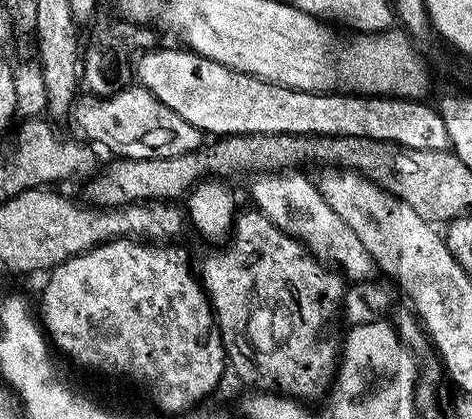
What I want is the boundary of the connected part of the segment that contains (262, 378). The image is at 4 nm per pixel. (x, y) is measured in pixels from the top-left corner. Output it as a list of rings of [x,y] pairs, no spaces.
[[[257,209],[241,210],[237,214],[228,245],[225,251],[205,261],[202,286],[212,304],[227,358],[244,358],[248,362],[240,375],[241,381],[249,383],[252,389],[279,393],[297,401],[323,396],[338,375],[338,343],[332,339],[320,339],[320,334],[335,315],[341,314],[345,276],[331,266],[323,267],[320,264],[323,262],[300,240],[276,227]]]

